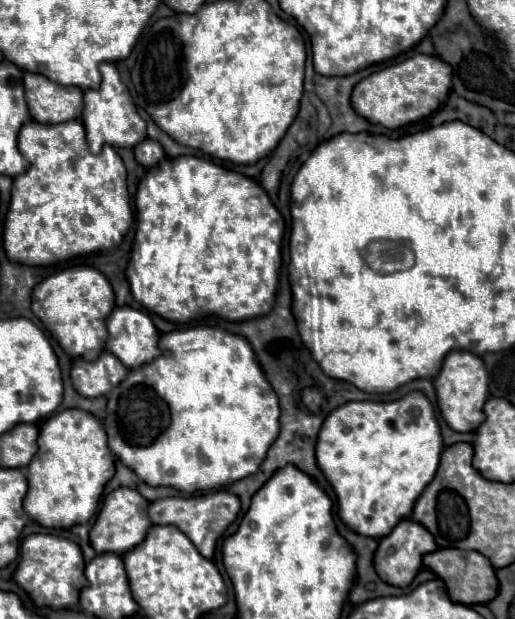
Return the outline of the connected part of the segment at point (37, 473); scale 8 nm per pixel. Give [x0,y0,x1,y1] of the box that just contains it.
[23,408,115,528]

